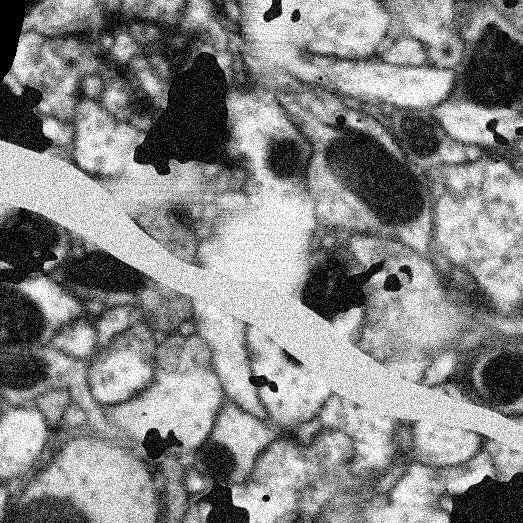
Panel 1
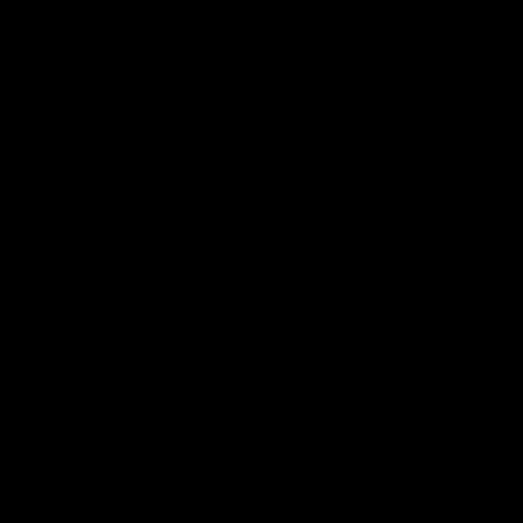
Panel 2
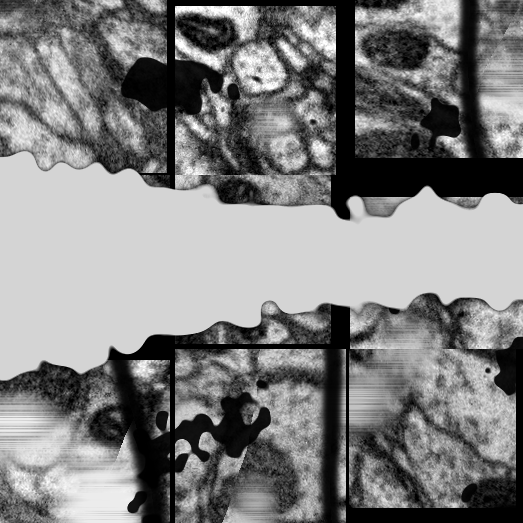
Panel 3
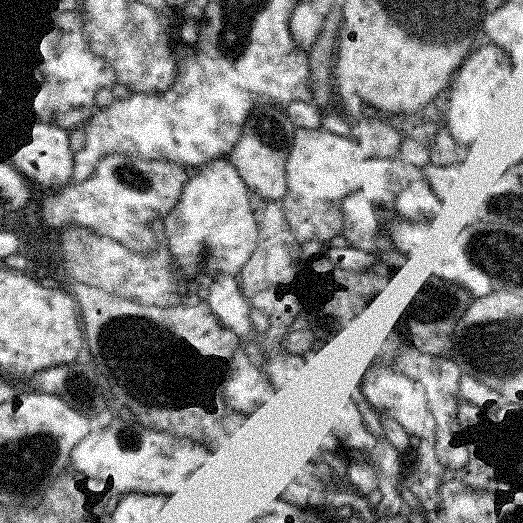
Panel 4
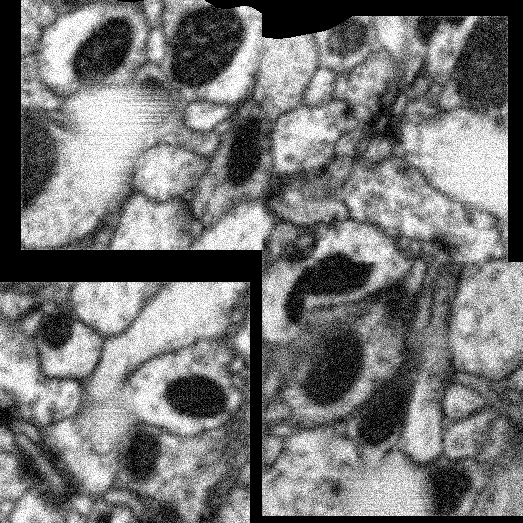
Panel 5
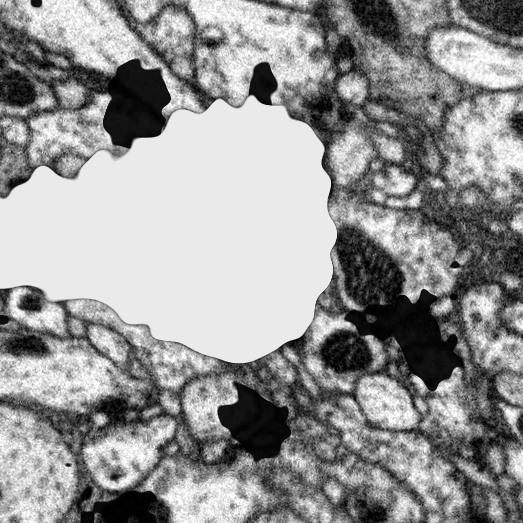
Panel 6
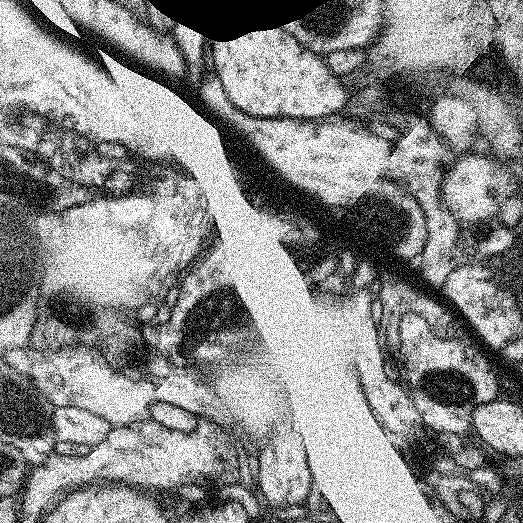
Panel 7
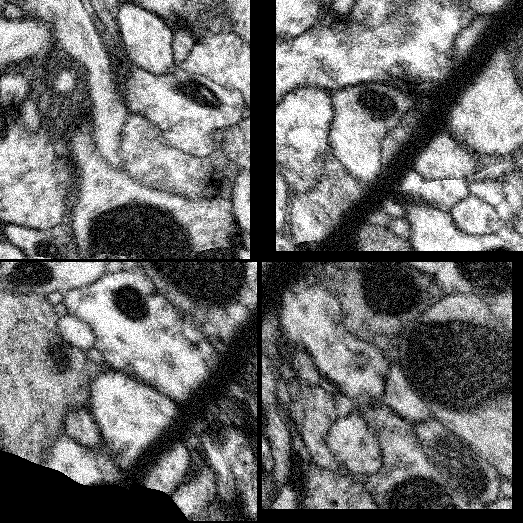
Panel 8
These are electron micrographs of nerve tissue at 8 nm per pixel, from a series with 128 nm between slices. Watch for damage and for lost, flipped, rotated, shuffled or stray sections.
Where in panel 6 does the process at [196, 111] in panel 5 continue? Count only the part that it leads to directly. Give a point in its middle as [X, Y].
[31, 309]

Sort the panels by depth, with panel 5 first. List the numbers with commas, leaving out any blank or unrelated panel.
5, 1, 4, 8, 3, 7, 6

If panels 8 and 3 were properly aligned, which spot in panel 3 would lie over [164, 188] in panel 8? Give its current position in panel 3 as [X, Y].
[10, 46]

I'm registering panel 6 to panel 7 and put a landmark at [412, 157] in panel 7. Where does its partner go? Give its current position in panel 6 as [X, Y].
[329, 103]

